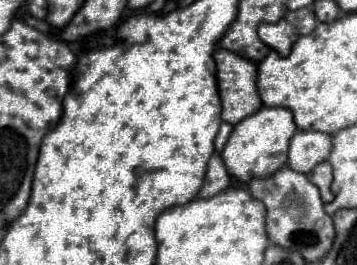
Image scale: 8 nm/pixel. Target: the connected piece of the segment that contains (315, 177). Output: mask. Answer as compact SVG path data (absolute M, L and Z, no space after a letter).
M321 162L317 168L313 168L311 174L307 174L307 178L319 188L323 202L331 202L333 200L333 192L331 192L333 174L331 174L331 164L329 162Z

